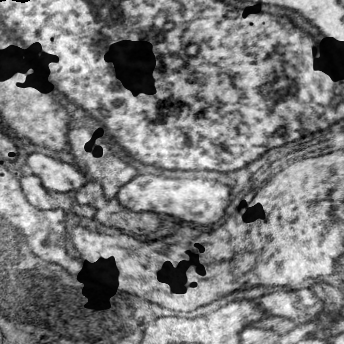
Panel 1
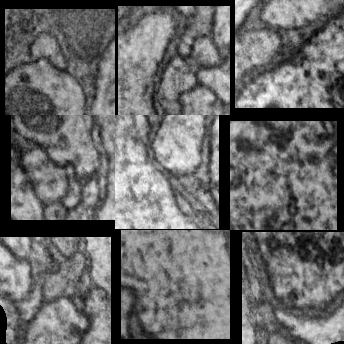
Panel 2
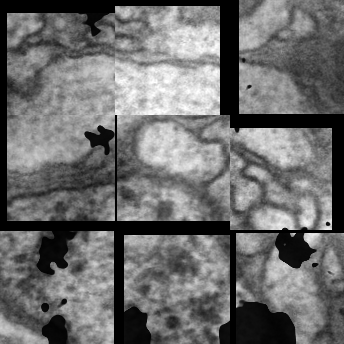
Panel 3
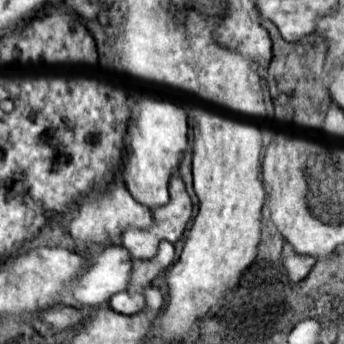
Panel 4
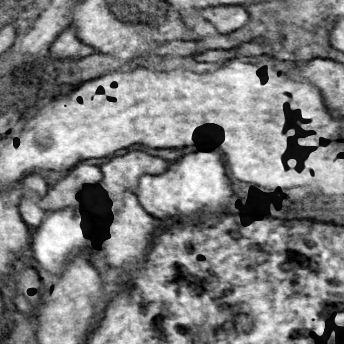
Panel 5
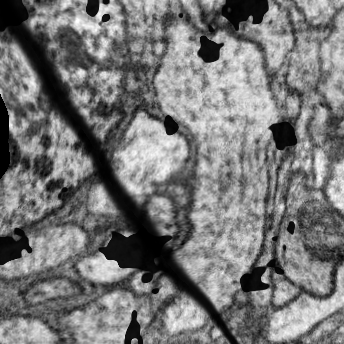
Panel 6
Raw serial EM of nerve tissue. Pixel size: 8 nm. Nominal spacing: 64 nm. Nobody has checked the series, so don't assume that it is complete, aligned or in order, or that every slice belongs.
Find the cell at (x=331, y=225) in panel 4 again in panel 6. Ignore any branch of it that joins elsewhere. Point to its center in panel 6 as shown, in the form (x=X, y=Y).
(x=310, y=234)

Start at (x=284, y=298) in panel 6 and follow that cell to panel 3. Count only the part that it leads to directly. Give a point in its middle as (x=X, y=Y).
(x=303, y=25)

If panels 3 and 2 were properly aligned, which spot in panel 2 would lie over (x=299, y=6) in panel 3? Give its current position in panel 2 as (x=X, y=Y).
(x=32, y=49)

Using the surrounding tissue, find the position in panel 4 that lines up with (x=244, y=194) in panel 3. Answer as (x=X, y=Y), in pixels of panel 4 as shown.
(x=142, y=243)

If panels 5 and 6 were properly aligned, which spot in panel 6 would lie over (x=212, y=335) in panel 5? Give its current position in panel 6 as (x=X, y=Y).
(x=44, y=105)

